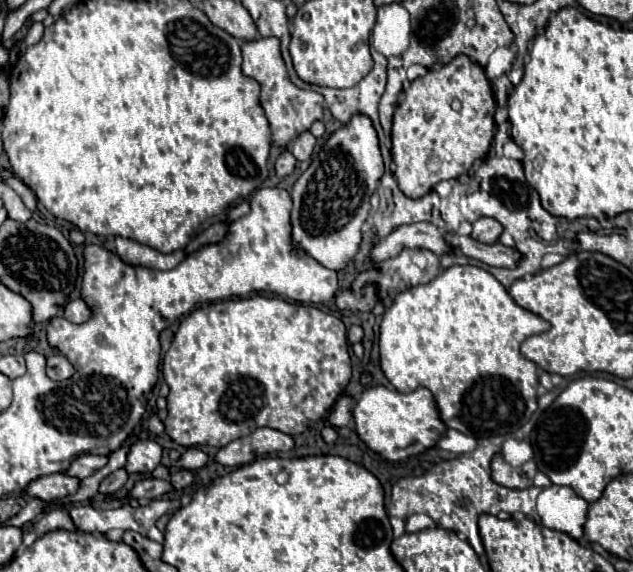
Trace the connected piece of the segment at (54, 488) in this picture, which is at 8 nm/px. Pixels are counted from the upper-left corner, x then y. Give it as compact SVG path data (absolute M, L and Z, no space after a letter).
M49 474L33 480L29 488L25 488L23 494L29 498L37 496L41 500L55 500L55 498L65 498L69 494L75 494L79 488L79 480L65 476L65 474Z

